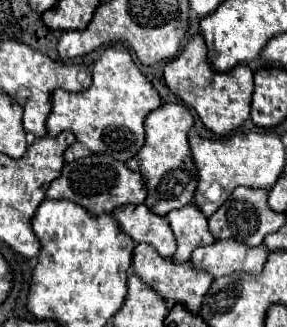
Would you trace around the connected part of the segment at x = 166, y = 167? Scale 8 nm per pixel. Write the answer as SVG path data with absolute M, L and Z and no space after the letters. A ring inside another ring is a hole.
M163 104L145 118L145 144L143 148L125 162L133 172L139 172L147 186L145 206L157 214L167 216L171 210L179 210L193 202L197 186L197 168L189 154L187 132L193 126L193 114L185 104Z

